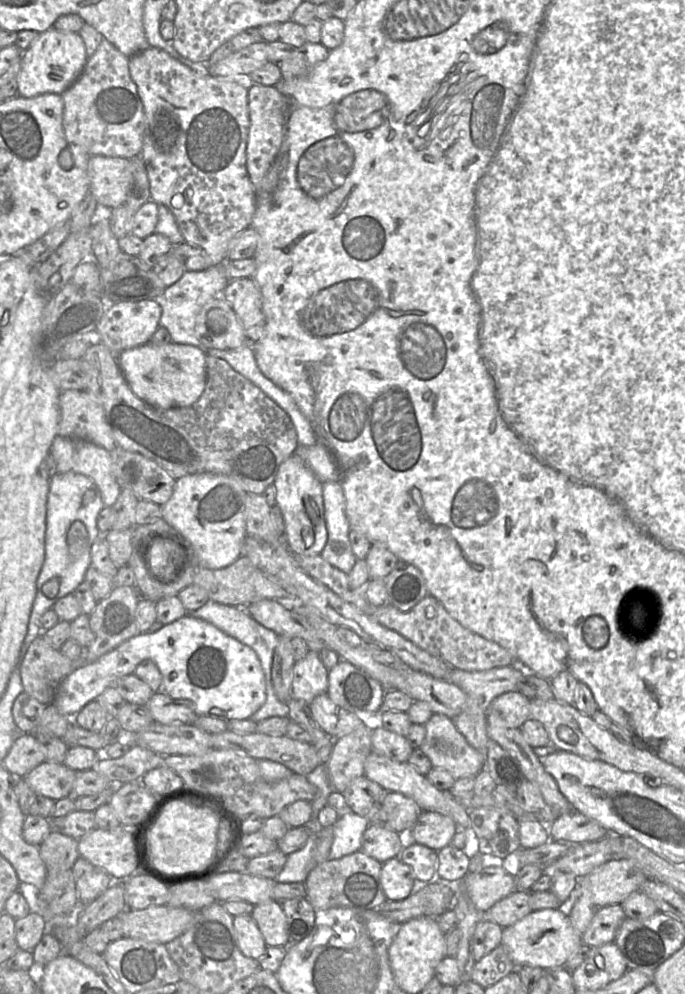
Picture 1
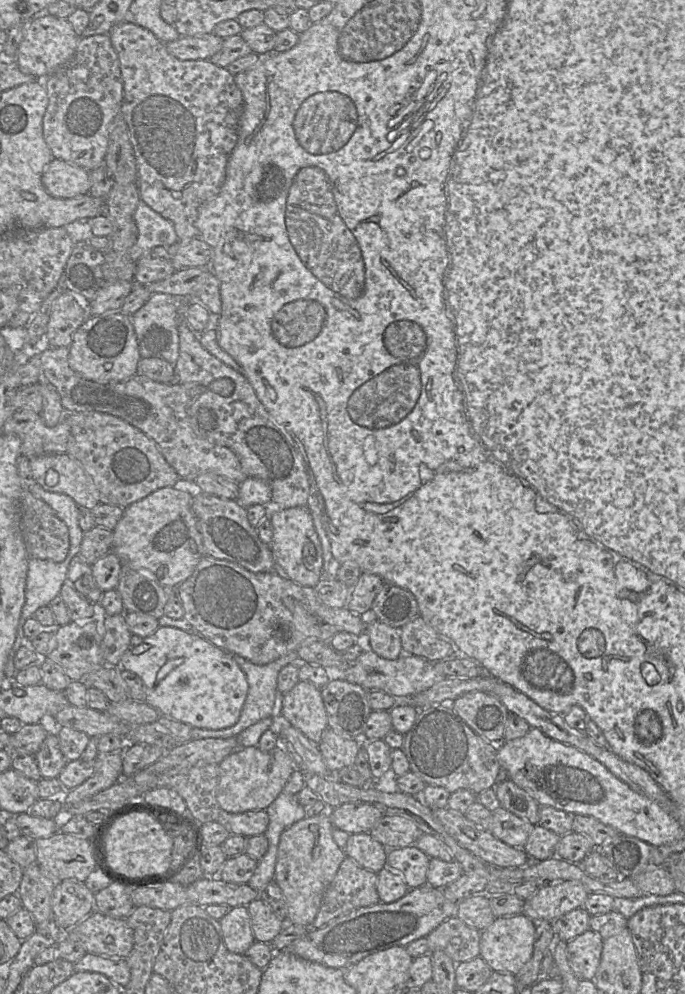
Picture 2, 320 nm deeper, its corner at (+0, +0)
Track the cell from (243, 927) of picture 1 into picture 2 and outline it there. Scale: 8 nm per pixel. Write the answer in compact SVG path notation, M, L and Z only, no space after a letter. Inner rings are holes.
M247 906L231 908L219 921L227 949L232 953L244 955L256 941Z

